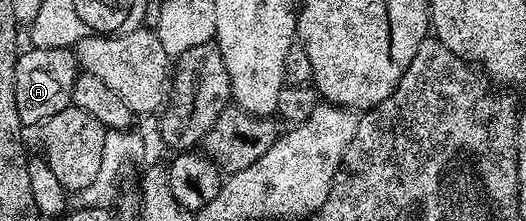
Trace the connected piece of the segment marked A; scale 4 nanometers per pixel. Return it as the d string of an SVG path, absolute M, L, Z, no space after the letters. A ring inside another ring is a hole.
M31 46L30 51L23 50L16 61L16 113L23 125L41 125L48 117L60 113L65 107L72 104L72 89L76 85L76 77L80 73L78 58L68 47L36 47Z

